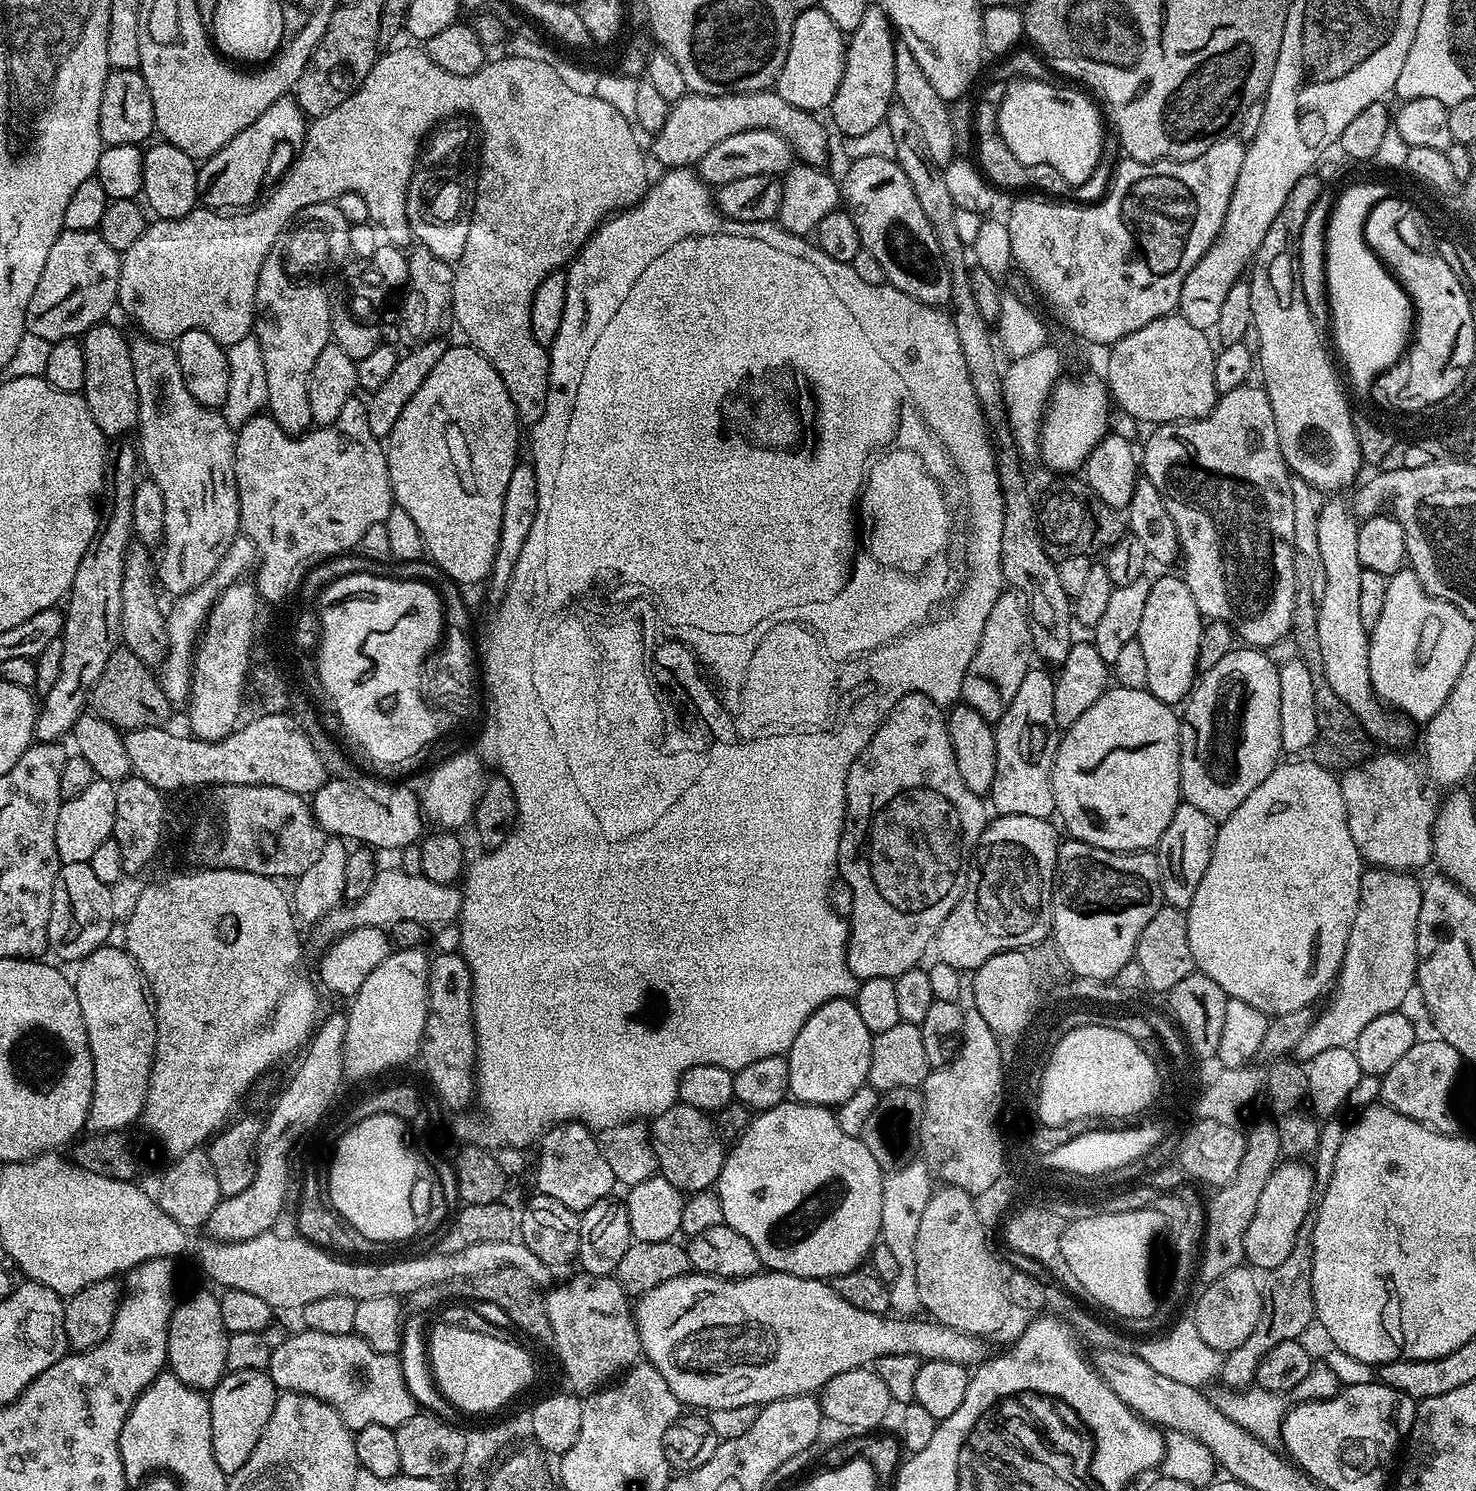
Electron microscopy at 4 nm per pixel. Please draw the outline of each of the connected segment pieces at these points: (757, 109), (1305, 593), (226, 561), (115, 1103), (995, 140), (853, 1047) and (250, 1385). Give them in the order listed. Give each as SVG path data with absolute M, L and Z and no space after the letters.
M775 90L721 96L694 92L669 107L666 122L662 122L662 130L651 137L650 156L664 170L692 168L699 165L700 160L706 158L707 152L713 146L718 146L718 142L730 138L730 134L742 134L742 130L751 128L773 128L787 138L797 161L824 166L828 163L830 136L816 120L819 119L813 113L798 106L790 106L790 102L786 102L786 98L779 96Z
M1296 590L1294 618L1290 637L1298 646L1299 660L1310 670L1310 682L1314 682L1314 706L1318 714L1318 734L1316 743L1310 749L1311 759L1324 768L1347 770L1363 764L1373 755L1374 741L1368 731L1360 725L1358 718L1348 710L1346 702L1330 690L1326 674L1322 670L1322 649L1318 647L1318 600L1311 590Z
M237 535L235 542L230 546L230 550L226 550L222 562L218 562L214 574L210 574L210 578L206 582L202 582L202 586L198 586L193 592L187 592L186 595L179 597L173 603L176 605L173 606L172 612L170 608L166 616L168 622L168 654L158 672L160 685L164 687L164 693L169 702L187 701L192 691L192 657L204 622L208 618L208 611L212 608L212 603L220 597L220 593L224 589L241 579L247 573L244 571L247 568L249 571L257 559L256 548L249 542L247 536Z
M105 946L94 950L79 961L80 968L74 975L78 1006L82 1006L82 1018L86 1022L86 1034L90 1042L90 1054L94 1062L94 1094L88 1111L87 1127L92 1132L119 1132L127 1124L136 1124L144 1109L148 1093L148 1079L156 1053L156 1014L146 991L146 981L140 967L132 961L123 947Z
M988 88L984 92L984 100L976 100L974 104L974 160L978 165L984 177L989 184L993 186L1001 186L1000 184L1021 184L1022 187L1028 188L1024 190L1036 190L1032 188L1041 188L1041 193L1051 194L1056 198L1071 197L1075 203L1091 204L1100 199L1105 192L1108 191L1108 185L1112 183L1112 174L1116 170L1116 165L1122 159L1122 149L1120 139L1115 134L1107 137L1104 151L1100 158L1100 164L1094 170L1094 174L1090 174L1090 178L1081 184L1068 184L1066 178L1062 178L1062 174L1058 174L1058 170L1054 170L1054 166L1046 166L1045 164L1023 164L1018 162L1018 158L1014 158L1014 153L1010 150L1010 146L1006 146L1006 142L1000 133L998 126L998 110L1000 109L1000 100L1004 97L1004 88Z
M851 999L831 1000L818 1006L818 1010L814 1010L814 1014L810 1014L810 1018L806 1018L806 1026L802 1026L802 1030L798 1030L798 1038L794 1038L794 1042L786 1054L790 1070L789 1093L802 1104L825 1106L844 1104L846 1098L850 1094L854 1094L854 1090L868 1084L873 1035L870 1030L866 1030L862 1018L858 1015L858 1006Z
M238 1370L228 1372L211 1389L208 1405L210 1406L210 1426L212 1427L212 1453L214 1462L226 1474L236 1474L243 1469L246 1458L258 1446L274 1406L278 1389L264 1370Z

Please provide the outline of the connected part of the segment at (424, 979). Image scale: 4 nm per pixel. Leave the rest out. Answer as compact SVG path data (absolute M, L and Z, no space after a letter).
M423 947L414 949L397 948L388 953L387 958L382 961L370 973L370 978L366 978L366 982L362 982L362 986L357 990L356 995L351 997L349 1008L346 1008L348 1017L348 1025L346 1026L346 1042L344 1043L344 1070L349 1077L351 1076L372 1076L375 1072L384 1072L387 1068L392 1068L395 1064L404 1064L408 1059L415 1057L420 1051L420 1043L422 1042L422 1034L426 1026L426 1018L428 1017L428 966L430 963L429 953L424 953Z

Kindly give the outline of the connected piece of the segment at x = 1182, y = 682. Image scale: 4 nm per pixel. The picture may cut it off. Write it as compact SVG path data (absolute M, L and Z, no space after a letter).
M1176 575L1152 580L1142 613L1142 626L1138 626L1135 640L1142 646L1146 657L1147 689L1163 704L1176 706L1187 701L1197 683L1198 646L1204 625L1205 621L1184 579Z

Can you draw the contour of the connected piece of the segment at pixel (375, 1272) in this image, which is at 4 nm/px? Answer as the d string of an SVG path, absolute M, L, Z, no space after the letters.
M273 1230L249 1240L200 1244L196 1248L196 1260L214 1283L221 1284L221 1289L246 1290L264 1299L274 1310L302 1310L310 1302L318 1302L318 1298L331 1296L348 1296L354 1301L391 1296L404 1298L425 1286L478 1277L499 1268L521 1270L532 1284L544 1290L554 1284L553 1267L542 1262L521 1240L472 1243L452 1254L435 1252L406 1260L388 1258L383 1262L353 1262L320 1248L299 1234L279 1236L278 1233Z

